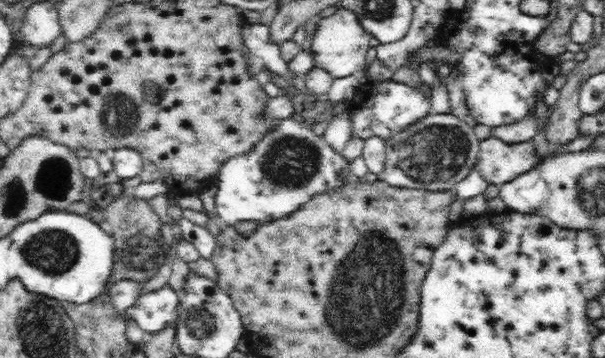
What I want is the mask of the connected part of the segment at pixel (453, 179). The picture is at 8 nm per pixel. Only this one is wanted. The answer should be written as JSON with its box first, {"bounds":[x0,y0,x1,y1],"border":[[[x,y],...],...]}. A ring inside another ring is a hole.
{"bounds":[378,113,480,191],"border":[[[428,113],[423,119],[407,127],[407,130],[385,141],[384,164],[378,179],[400,189],[453,191],[455,183],[467,177],[474,169],[480,143],[475,128],[467,125],[458,115]]]}

